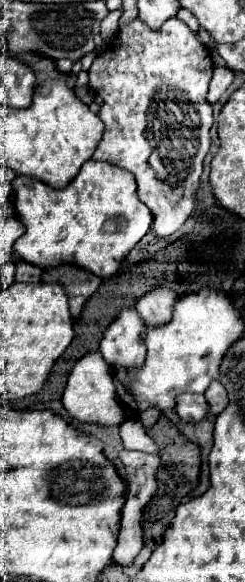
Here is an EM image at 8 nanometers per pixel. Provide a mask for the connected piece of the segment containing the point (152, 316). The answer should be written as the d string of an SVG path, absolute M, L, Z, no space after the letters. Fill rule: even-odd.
M161 286L141 296L141 300L135 304L135 310L141 314L141 320L145 322L145 326L157 328L171 322L175 300L177 300L177 294Z

